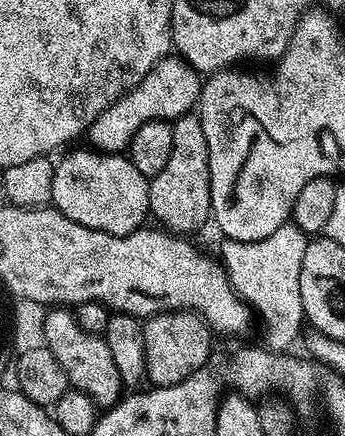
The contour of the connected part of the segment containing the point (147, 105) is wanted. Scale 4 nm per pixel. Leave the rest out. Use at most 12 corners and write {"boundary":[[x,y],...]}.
{"boundary":[[163,57],[86,134],[123,154],[138,127],[191,113],[201,74]]}

